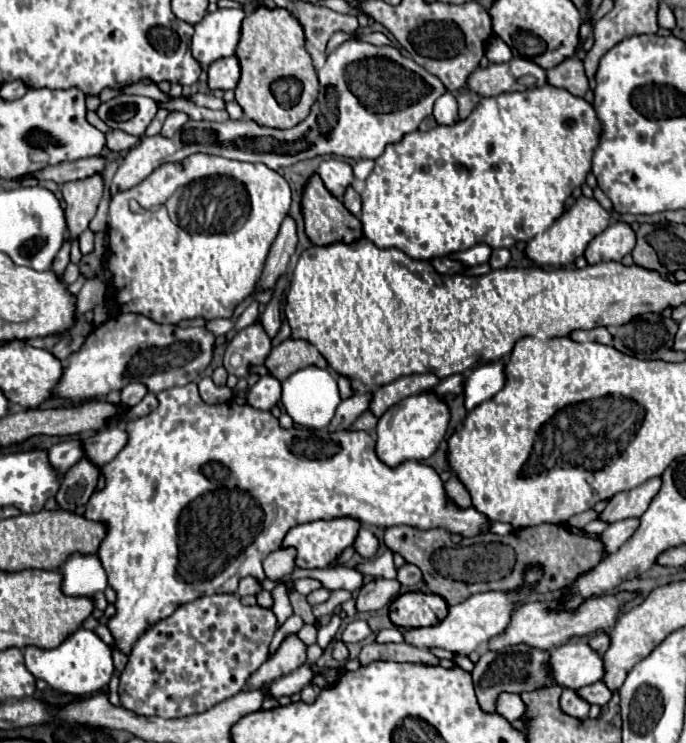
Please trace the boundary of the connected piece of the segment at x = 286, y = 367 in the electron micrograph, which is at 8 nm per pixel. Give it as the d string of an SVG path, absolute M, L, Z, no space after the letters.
M285 339L281 341L277 347L273 347L271 355L265 361L269 373L273 377L277 377L279 381L287 379L291 373L315 365L321 369L327 369L327 361L325 357L321 357L321 353L315 349L315 345L311 345L305 339Z

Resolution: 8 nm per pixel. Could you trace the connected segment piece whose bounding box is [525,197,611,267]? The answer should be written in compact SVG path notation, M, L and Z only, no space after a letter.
M579 197L569 209L565 209L565 213L543 233L539 233L537 237L533 237L527 247L525 247L525 257L535 261L537 265L553 265L553 267L565 267L565 265L573 265L577 261L577 257L583 257L587 245L593 241L593 237L597 233L603 233L609 227L609 211L605 211L597 199L587 199L587 197Z

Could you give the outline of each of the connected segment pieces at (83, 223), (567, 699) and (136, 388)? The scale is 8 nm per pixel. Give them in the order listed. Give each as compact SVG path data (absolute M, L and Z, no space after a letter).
M101 175L63 183L61 193L65 199L65 221L69 231L69 241L75 241L93 219L97 205L103 197L103 179Z
M563 689L561 709L567 715L573 715L573 717L579 717L579 719L585 719L589 715L589 703L581 701L581 697L577 697L575 689Z
M129 383L123 391L121 391L121 401L123 401L123 405L137 405L143 397L147 395L147 389L145 389L145 385L141 385L141 383Z

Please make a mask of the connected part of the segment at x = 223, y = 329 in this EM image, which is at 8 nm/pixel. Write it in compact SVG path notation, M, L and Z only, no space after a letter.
M213 319L207 323L207 329L213 331L215 335L227 335L229 329L233 329L235 319Z

